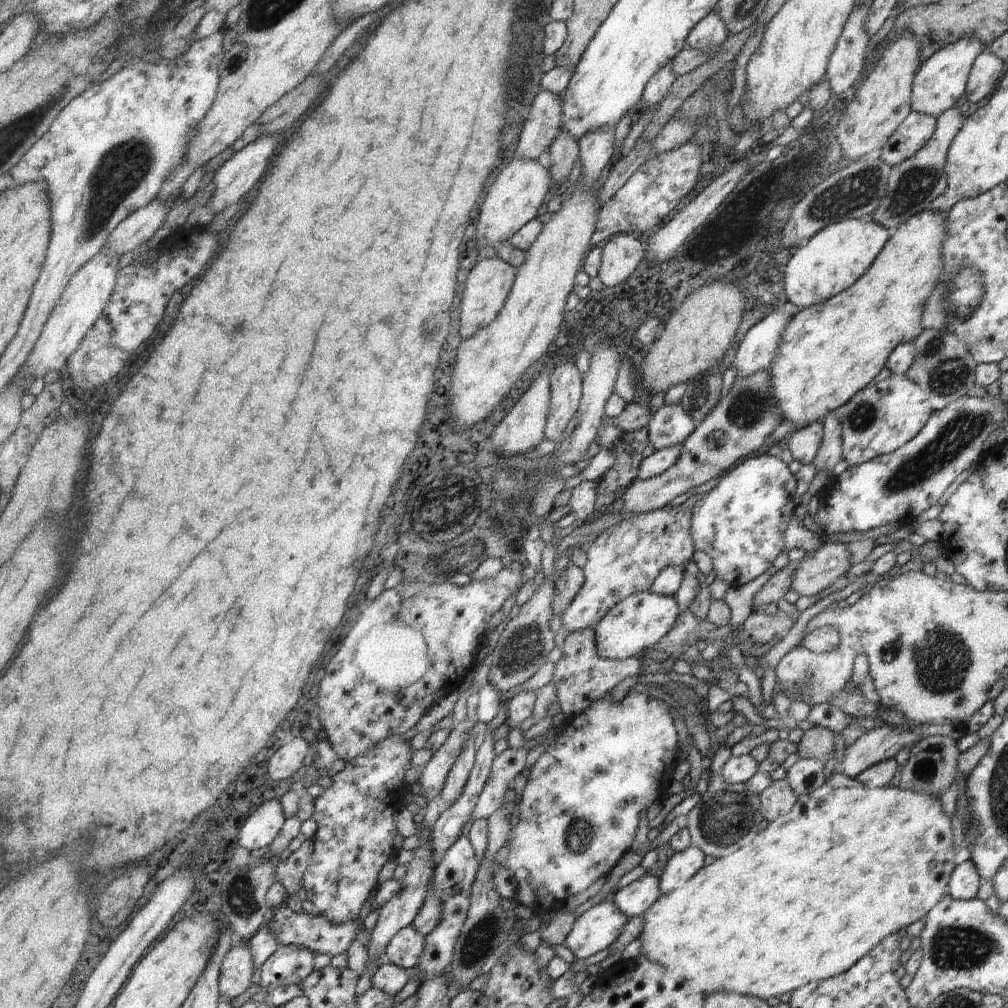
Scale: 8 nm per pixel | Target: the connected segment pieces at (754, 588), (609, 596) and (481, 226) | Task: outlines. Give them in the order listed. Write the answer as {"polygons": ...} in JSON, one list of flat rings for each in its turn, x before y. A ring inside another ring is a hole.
{"polygons":[[[773,566,759,574,757,578,749,581,745,585,738,586,737,588,728,587,727,592,721,596,721,600,725,602,727,608,730,610,730,619,728,625,733,628,733,634,741,628,741,624,749,618,753,596,763,588,763,584,775,574],[771,570,774,572,772,573]],[[675,506,621,520,587,547,585,586,561,617,563,631,594,629,621,600,650,591,667,566,684,567,691,560,691,508]],[[513,158,493,182,485,206,477,223,477,248,503,244,510,241,519,230,537,219,549,197,552,195,553,177,549,167,541,166,529,158]]]}

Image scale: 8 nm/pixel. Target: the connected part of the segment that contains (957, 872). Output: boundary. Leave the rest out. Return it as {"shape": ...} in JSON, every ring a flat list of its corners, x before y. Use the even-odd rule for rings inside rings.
{"shape":[[963,861,949,874,947,880,947,892,953,900,965,901,976,898,979,885,982,883,982,878,977,876,975,866,969,861]]}

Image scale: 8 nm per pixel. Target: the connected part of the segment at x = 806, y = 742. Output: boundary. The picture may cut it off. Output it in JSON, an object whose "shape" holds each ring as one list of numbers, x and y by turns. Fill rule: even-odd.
{"shape":[[814,726,802,732,797,744,801,759,813,759,824,764,833,753,833,733,825,727]]}

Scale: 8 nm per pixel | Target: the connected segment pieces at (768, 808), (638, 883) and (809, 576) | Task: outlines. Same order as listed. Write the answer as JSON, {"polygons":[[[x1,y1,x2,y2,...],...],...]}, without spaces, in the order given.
{"polygons":[[[785,779,771,781,771,784,758,794,759,808,757,809,760,819,768,823,785,816,790,810,797,795]],[[645,874,626,887,618,888,614,902,628,915,628,918,643,916,661,896,660,878]],[[822,543,797,564,790,590,799,596,813,596,830,588,849,570,851,556,843,543]]]}

